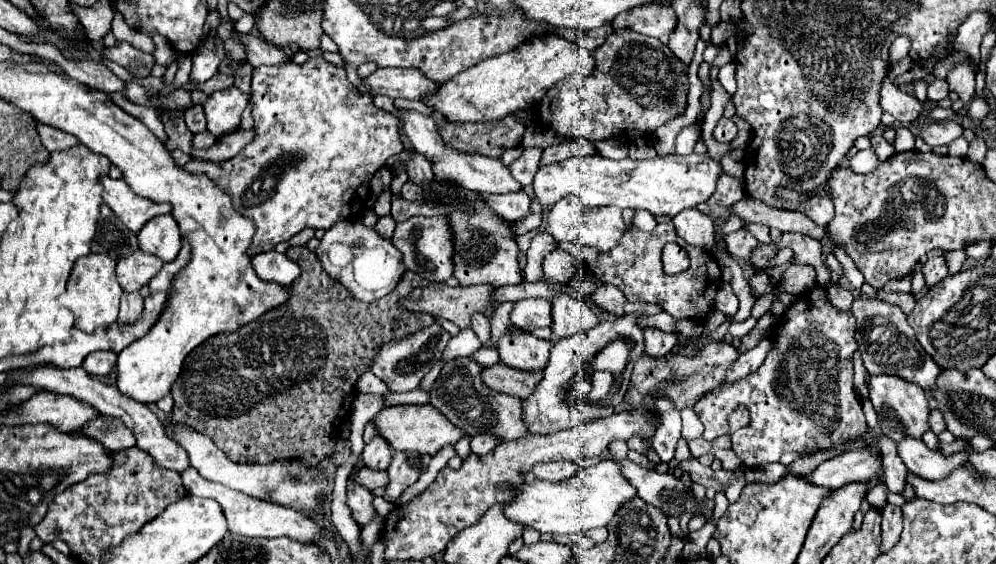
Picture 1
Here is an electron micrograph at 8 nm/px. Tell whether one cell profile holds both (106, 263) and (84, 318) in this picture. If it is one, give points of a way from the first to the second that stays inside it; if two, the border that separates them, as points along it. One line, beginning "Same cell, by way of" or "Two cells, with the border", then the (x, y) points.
Same cell, by way of (97, 287)

